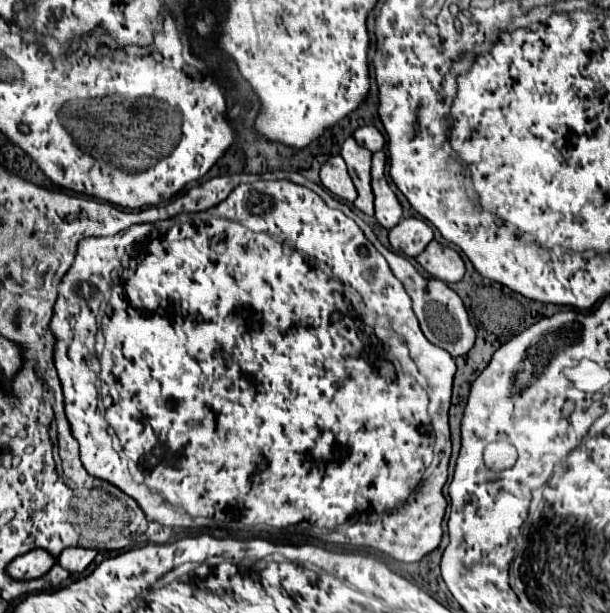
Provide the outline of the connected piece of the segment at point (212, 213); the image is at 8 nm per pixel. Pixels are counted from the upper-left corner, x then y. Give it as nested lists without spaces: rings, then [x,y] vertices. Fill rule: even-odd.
[[[258,180],[254,184],[240,184],[232,190],[232,194],[224,202],[220,202],[212,210],[194,212],[190,216],[172,216],[168,220],[158,220],[152,224],[134,224],[128,230],[124,230],[122,234],[116,234],[110,238],[82,238],[78,242],[74,264],[70,266],[70,270],[66,272],[66,276],[62,278],[62,282],[58,286],[58,300],[54,304],[54,314],[50,320],[50,332],[54,334],[54,340],[56,340],[54,364],[56,364],[58,378],[60,378],[62,392],[64,392],[64,412],[66,412],[66,420],[70,424],[72,436],[80,444],[80,460],[92,476],[110,482],[112,486],[120,488],[124,494],[134,498],[150,522],[166,524],[172,528],[174,526],[186,528],[186,526],[190,526],[190,516],[192,516],[192,518],[206,518],[204,526],[200,526],[200,528],[242,530],[246,526],[262,526],[262,524],[272,526],[272,528],[314,524],[318,528],[332,530],[332,528],[344,524],[350,516],[354,516],[358,512],[360,514],[362,512],[378,512],[384,516],[374,522],[348,524],[342,532],[332,532],[332,534],[326,534],[320,538],[326,542],[336,542],[336,544],[368,546],[368,548],[380,550],[392,558],[398,558],[402,562],[420,562],[424,556],[434,552],[442,540],[440,522],[446,514],[446,498],[444,498],[442,490],[446,476],[448,476],[448,460],[442,453],[449,449],[452,451],[450,426],[448,428],[448,408],[450,409],[450,394],[452,394],[453,378],[457,366],[450,354],[446,354],[442,348],[424,340],[424,334],[422,334],[418,320],[416,320],[410,306],[412,306],[412,302],[404,290],[404,284],[388,270],[386,260],[372,246],[372,242],[362,234],[362,230],[356,226],[356,222],[350,220],[346,214],[328,208],[322,202],[322,198],[318,198],[312,190],[298,186],[294,182],[288,182],[288,180],[274,180],[274,182]],[[118,258],[120,258],[120,268],[116,268],[112,272],[112,294],[110,294],[110,300],[102,306],[104,314],[102,314],[102,322],[100,322],[100,328],[104,334],[104,350],[98,358],[100,360],[98,378],[102,382],[100,394],[102,394],[102,402],[106,408],[106,414],[104,414],[106,420],[104,420],[102,414],[98,412],[98,390],[94,386],[96,374],[90,370],[90,352],[94,350],[94,338],[96,338],[96,330],[98,330],[96,328],[98,308],[100,308],[104,294],[110,290],[110,284],[108,284],[110,270],[114,266],[118,266]],[[316,264],[328,264],[331,272],[338,274],[338,278],[342,278],[342,280],[338,280],[334,274],[332,276],[324,274],[322,270],[316,268]],[[342,282],[346,282],[354,290],[358,290],[368,300],[368,306],[372,310],[366,306],[362,296],[360,296],[360,300],[364,306],[354,308],[352,302],[348,298],[344,298]],[[178,354],[192,354],[196,360],[178,360],[178,358],[174,358]],[[388,360],[400,364],[404,371],[404,380],[402,378],[398,380],[398,372],[396,372],[394,364]],[[106,422],[114,430],[116,438],[120,440],[122,450],[128,456],[128,460],[132,460],[140,468],[140,472],[144,474],[142,484],[146,484],[150,490],[146,490],[146,486],[138,486],[138,482],[132,480],[128,464],[122,462],[118,452],[112,448],[112,438],[108,436]],[[432,452],[438,457],[440,468],[436,468],[426,480],[422,480],[424,470],[432,464]]]

